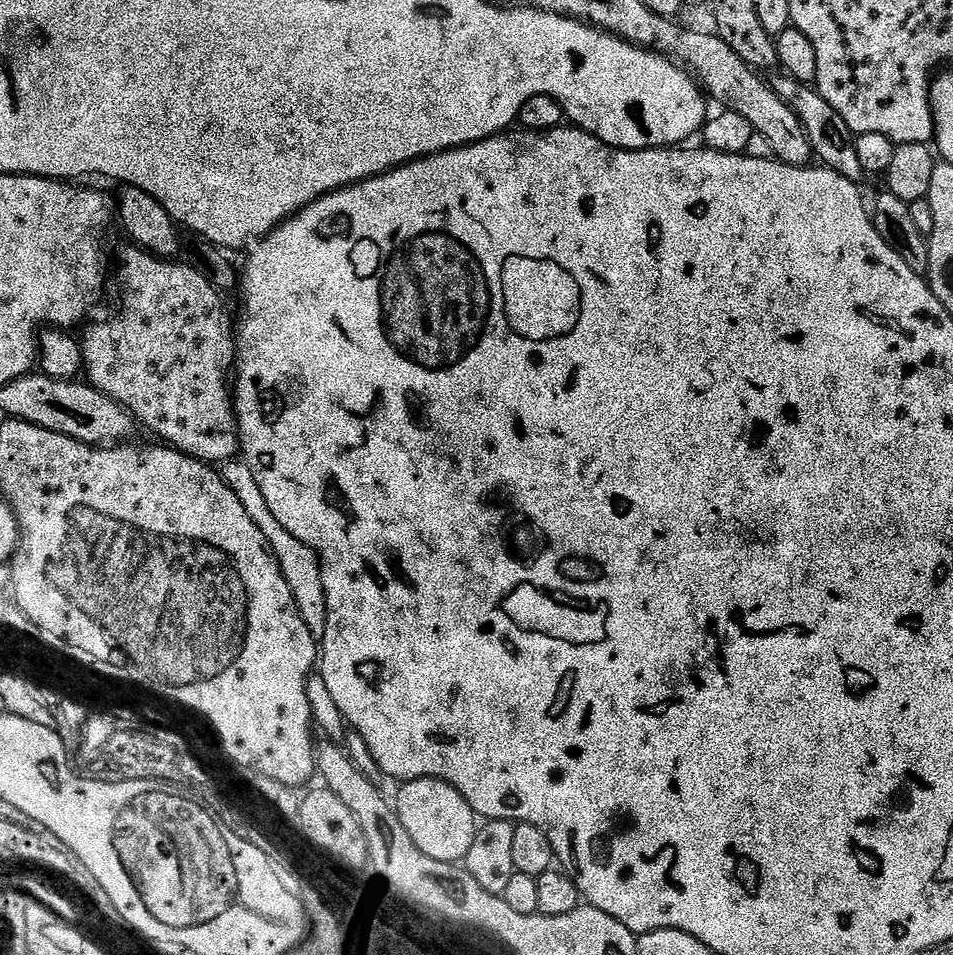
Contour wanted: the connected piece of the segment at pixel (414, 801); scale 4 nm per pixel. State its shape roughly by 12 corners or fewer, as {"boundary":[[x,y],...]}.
{"boundary":[[445,780],[401,783],[394,811],[414,846],[463,861],[476,812]]}

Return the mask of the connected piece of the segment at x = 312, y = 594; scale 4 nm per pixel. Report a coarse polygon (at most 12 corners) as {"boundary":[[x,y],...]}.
{"boundary":[[242,460],[220,476],[258,526],[312,636],[328,607],[316,552],[290,534],[266,505]]}

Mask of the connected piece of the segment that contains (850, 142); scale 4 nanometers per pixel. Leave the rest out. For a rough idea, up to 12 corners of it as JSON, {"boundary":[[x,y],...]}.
{"boundary":[[787,74],[771,86],[798,114],[813,157],[863,181],[856,136],[812,84]]}

